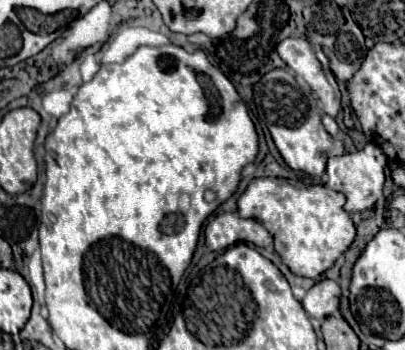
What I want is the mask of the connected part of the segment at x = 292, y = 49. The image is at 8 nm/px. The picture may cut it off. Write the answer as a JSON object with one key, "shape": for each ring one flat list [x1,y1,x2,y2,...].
{"shape":[[289,37,277,45,277,53,297,75,301,75,311,85,311,89,317,93,319,101,323,103,323,111,335,117,341,109,341,95,335,83,331,83,329,77,325,75,309,41,303,37,297,39]]}

